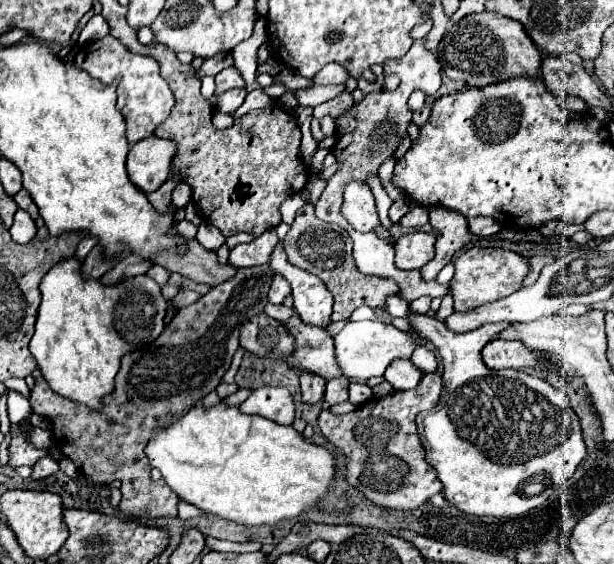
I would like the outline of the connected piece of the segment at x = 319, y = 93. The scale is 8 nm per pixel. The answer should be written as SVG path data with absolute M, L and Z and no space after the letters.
M327 85L327 87L313 87L313 89L299 89L295 90L299 106L303 107L317 107L337 95L341 95L345 91L345 85Z

